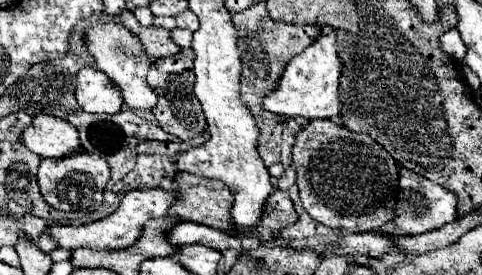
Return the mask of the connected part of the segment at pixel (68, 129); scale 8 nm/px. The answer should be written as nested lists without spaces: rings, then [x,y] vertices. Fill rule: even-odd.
[[[38,114],[22,134],[24,146],[42,158],[64,158],[80,150],[78,130],[68,120]]]

